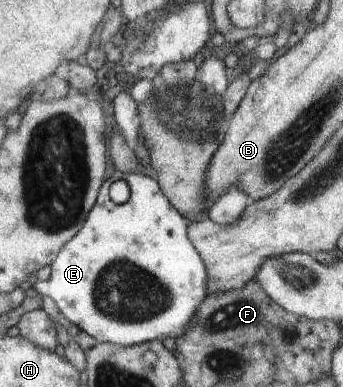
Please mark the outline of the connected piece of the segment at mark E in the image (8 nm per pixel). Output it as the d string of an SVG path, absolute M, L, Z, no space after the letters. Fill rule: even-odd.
M112 169L110 178L106 179L104 185L101 186L101 194L97 198L97 202L93 206L89 216L80 232L70 240L62 249L59 250L57 257L51 266L51 275L47 281L33 279L30 283L34 290L42 296L48 295L58 306L58 310L70 320L74 326L86 334L90 334L92 338L96 338L98 343L112 343L118 346L132 346L143 342L159 340L161 343L166 337L176 338L183 333L183 328L189 323L194 311L198 308L202 299L209 294L208 292L208 274L205 269L204 260L201 258L200 252L189 241L187 225L190 220L178 212L172 203L165 197L165 193L157 182L157 179L144 173L122 172L118 169ZM116 180L124 180L130 188L130 198L127 202L119 205L110 199L109 188Z

